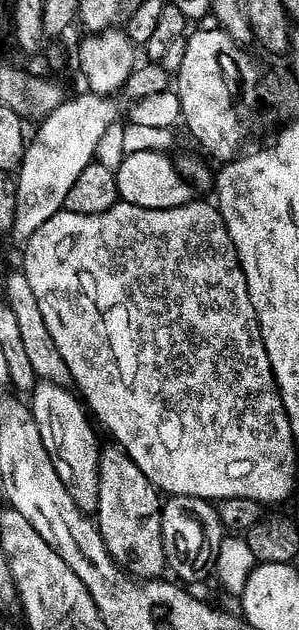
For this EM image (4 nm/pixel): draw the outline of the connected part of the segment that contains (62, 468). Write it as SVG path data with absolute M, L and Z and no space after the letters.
M43 382L36 388L35 399L30 399L29 405L35 411L37 428L41 428L41 440L45 440L45 448L53 460L53 468L57 468L57 476L61 476L61 480L67 485L69 496L73 496L73 504L77 504L83 514L91 516L99 508L101 445L95 439L96 427L84 403L67 389L63 384Z

